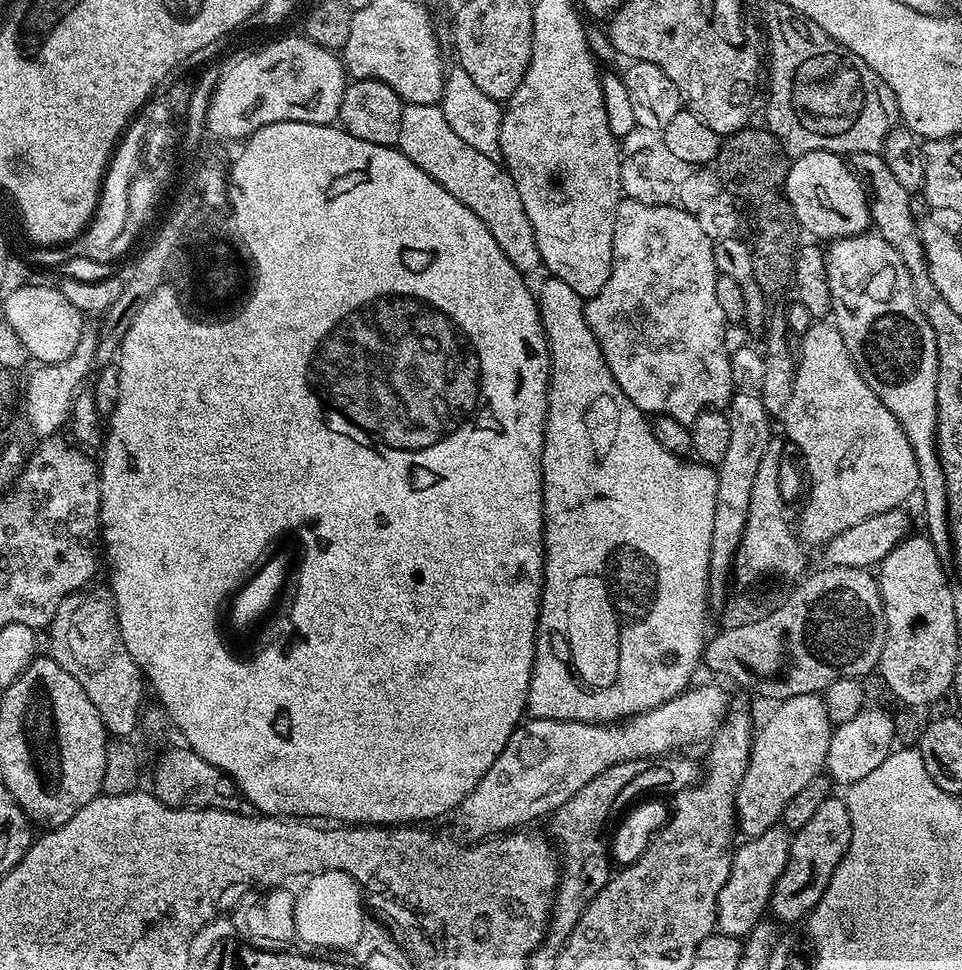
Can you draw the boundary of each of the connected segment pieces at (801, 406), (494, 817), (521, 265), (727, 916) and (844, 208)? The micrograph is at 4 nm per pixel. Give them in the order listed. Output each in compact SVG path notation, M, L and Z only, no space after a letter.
M813 322L804 331L792 382L792 393L783 410L782 420L793 446L800 451L800 456L804 459L808 480L812 483L808 488L804 513L800 516L798 536L801 541L809 540L812 544L824 546L838 533L850 530L850 526L858 526L858 522L866 518L903 505L903 500L911 492L917 491L920 483L918 466L914 450L910 450L910 442L898 418L894 418L894 414L890 414L890 410L882 406L874 390L866 386L862 374L854 366L842 342L842 334L835 323Z
M696 687L623 722L580 724L576 720L525 719L512 731L494 766L482 774L482 782L466 794L456 809L457 826L472 842L523 829L531 820L561 808L586 782L610 766L627 760L660 758L675 753L672 751L679 744L688 744L695 736L711 737L724 719L730 700L720 688Z
M439 103L404 105L398 147L406 154L406 158L410 158L410 162L414 162L414 166L426 170L426 174L430 174L430 178L434 178L438 186L450 190L450 194L454 194L458 202L470 206L470 210L474 210L474 214L478 214L478 218L486 222L486 230L494 234L494 242L502 246L502 254L506 254L506 258L514 262L519 272L531 274L536 267L541 267L534 228L527 217L511 173L501 167L493 157L462 142L462 138L458 138L458 134L450 128L450 122L446 122Z
M773 826L762 834L749 836L745 844L735 849L730 878L718 894L716 926L722 934L747 937L761 923L760 915L769 911L772 891L788 865L788 851L792 849L789 829Z
M807 151L795 157L789 163L788 173L784 176L783 195L788 196L788 204L792 207L791 215L795 217L799 227L809 232L809 237L820 242L841 240L847 236L859 236L870 228L870 197L860 179L852 171L849 161L839 152Z

